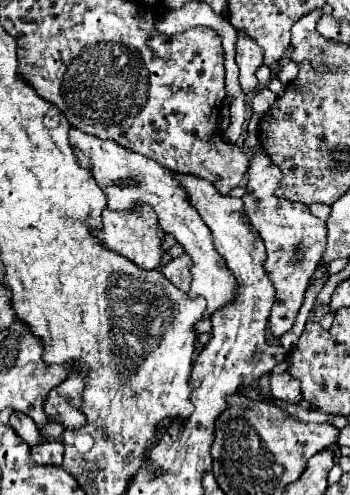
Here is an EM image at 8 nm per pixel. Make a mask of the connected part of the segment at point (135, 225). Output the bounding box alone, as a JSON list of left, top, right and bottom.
[97,204,163,270]

